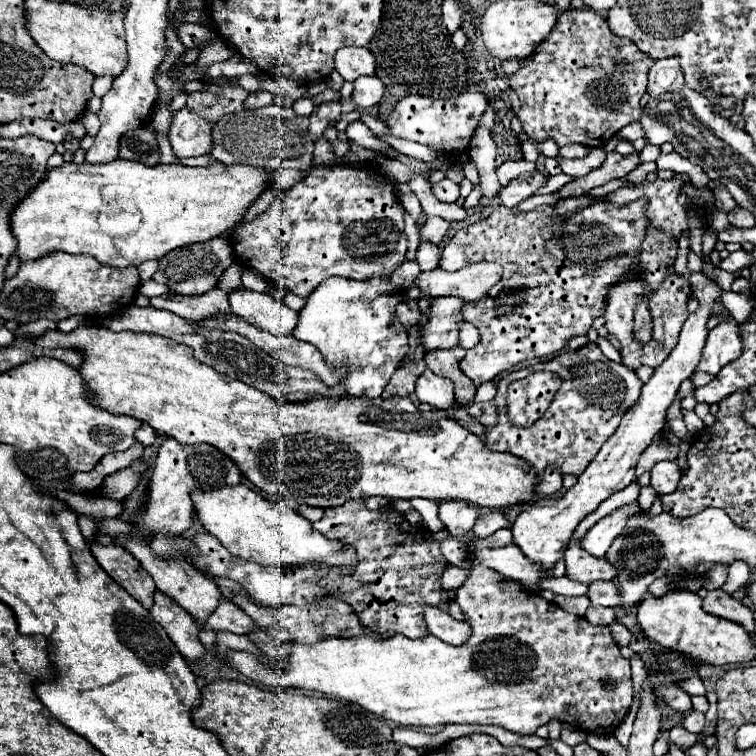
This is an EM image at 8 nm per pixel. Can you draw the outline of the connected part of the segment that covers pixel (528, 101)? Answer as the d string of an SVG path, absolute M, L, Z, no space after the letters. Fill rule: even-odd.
M571 7L561 13L555 31L549 35L545 43L541 43L539 51L533 57L525 59L517 73L509 75L509 85L519 95L521 101L517 119L521 121L529 139L535 143L553 139L559 147L569 143L579 143L585 147L603 147L621 127L641 119L639 101L647 89L647 71L651 63L653 59L643 55L635 47L635 43L613 35L603 15L595 13L593 9ZM617 63L625 65L625 71L617 73L615 71Z

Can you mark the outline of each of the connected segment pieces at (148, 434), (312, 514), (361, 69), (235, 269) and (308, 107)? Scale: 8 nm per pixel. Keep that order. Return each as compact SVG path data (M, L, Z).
M141 423L141 429L137 431L137 443L143 447L151 447L155 443L155 431L147 423Z
M297 505L295 507L295 511L299 513L299 515L303 515L307 521L317 521L317 519L321 519L321 515L323 515L323 511L321 509L317 509L317 507L311 507L311 505Z
M343 47L335 55L335 69L345 81L355 81L363 75L375 75L375 59L365 47Z
M233 263L225 275L219 279L217 287L223 287L225 293L231 293L231 291L237 291L239 287L243 289L243 283L241 283L241 273L243 273L243 267L239 263Z
M301 97L301 99L297 99L293 103L293 109L295 109L297 115L311 115L313 109L315 109L315 105L313 105L313 101L309 97Z

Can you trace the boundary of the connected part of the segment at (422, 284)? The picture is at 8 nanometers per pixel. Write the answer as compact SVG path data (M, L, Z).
M475 263L467 265L455 273L447 273L443 269L419 273L419 289L425 297L461 297L465 301L479 301L487 297L489 289L503 277L503 269L499 263Z

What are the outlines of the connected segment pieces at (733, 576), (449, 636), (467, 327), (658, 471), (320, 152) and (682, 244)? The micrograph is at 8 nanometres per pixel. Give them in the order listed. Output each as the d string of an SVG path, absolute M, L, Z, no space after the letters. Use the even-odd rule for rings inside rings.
M733 563L729 567L729 577L727 577L727 583L721 587L725 593L735 593L737 589L741 589L743 585L749 583L749 569L745 567L745 563Z
M425 607L425 621L429 633L449 645L463 645L471 637L471 625L467 621L455 621L437 607Z
M463 321L461 323L461 337L459 337L459 347L463 347L463 349L471 349L471 347L475 347L479 343L479 331L471 325L471 323L467 323L467 321Z
M675 461L671 463L657 463L651 469L651 487L657 491L657 495L673 493L679 487L681 469Z
M322 136L316 141L313 156L314 166L331 166L332 164L335 164L335 155L325 136Z
M683 233L679 240L677 263L675 263L677 273L683 273L683 270L687 269L687 254L689 252L689 245L689 238L685 235L685 233Z

